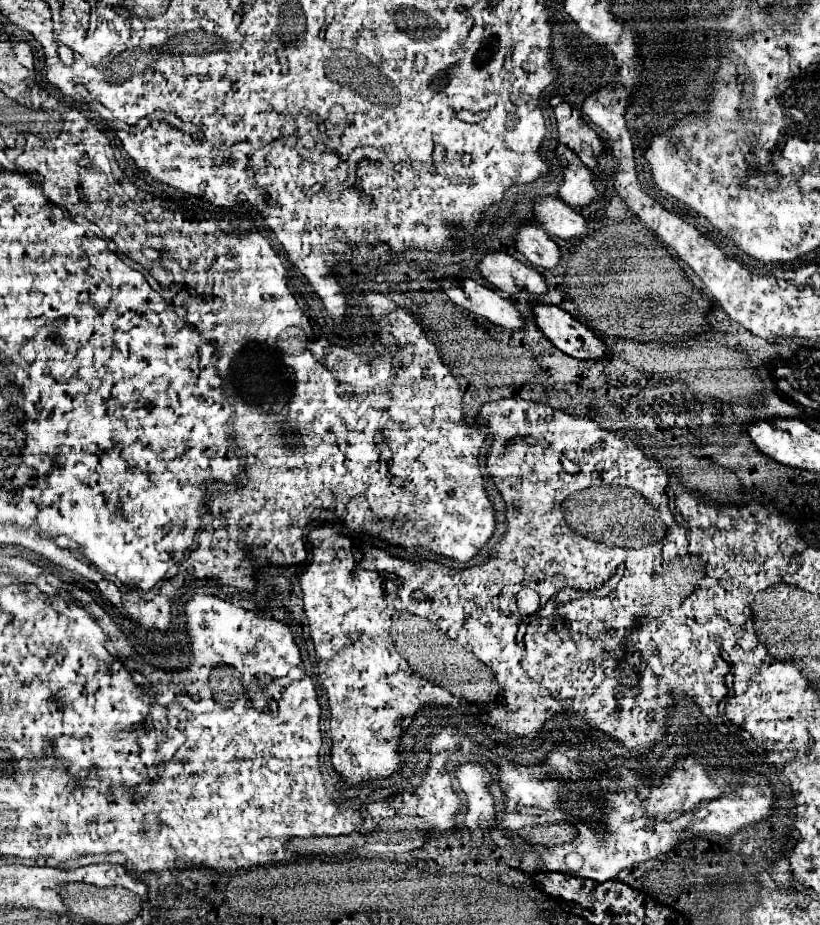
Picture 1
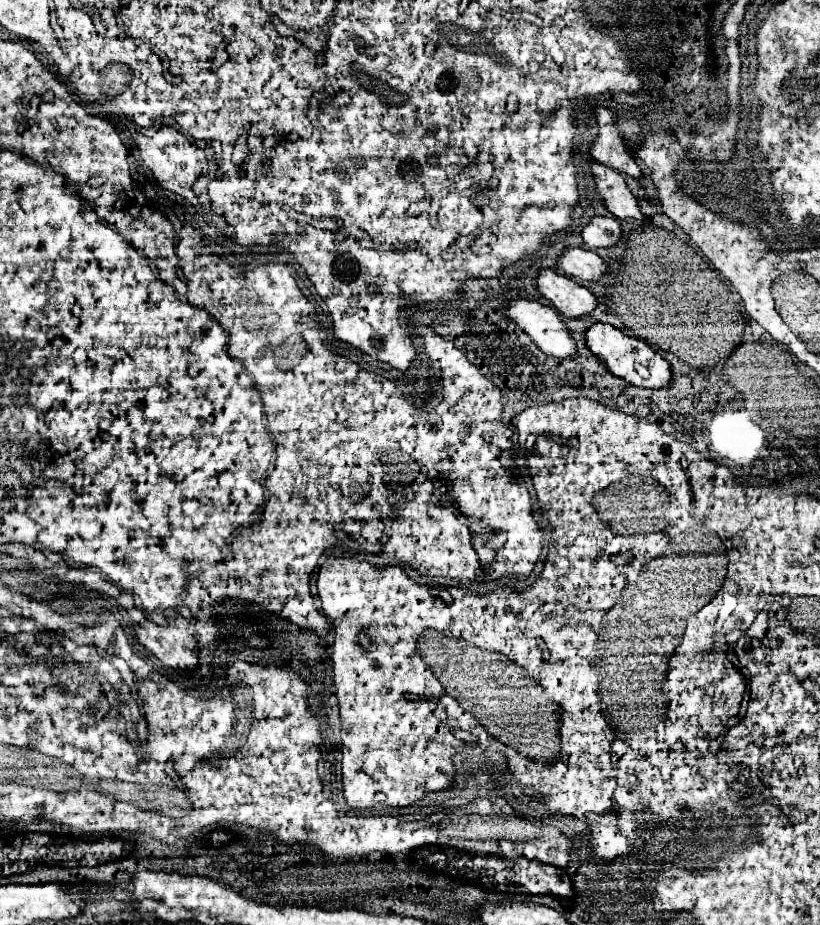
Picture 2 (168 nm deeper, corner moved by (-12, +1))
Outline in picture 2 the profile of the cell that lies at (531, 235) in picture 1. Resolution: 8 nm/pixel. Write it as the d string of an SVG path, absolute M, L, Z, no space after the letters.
M578 247L562 253L558 267L564 275L570 275L582 281L598 281L600 277L610 273L610 267L604 263L600 255L596 255L594 251L578 249Z

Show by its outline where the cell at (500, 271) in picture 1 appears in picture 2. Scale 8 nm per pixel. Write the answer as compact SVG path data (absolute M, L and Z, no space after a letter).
M544 269L538 275L538 291L564 315L570 319L580 319L592 315L598 299L592 291L576 283L574 279L560 275L552 269Z

